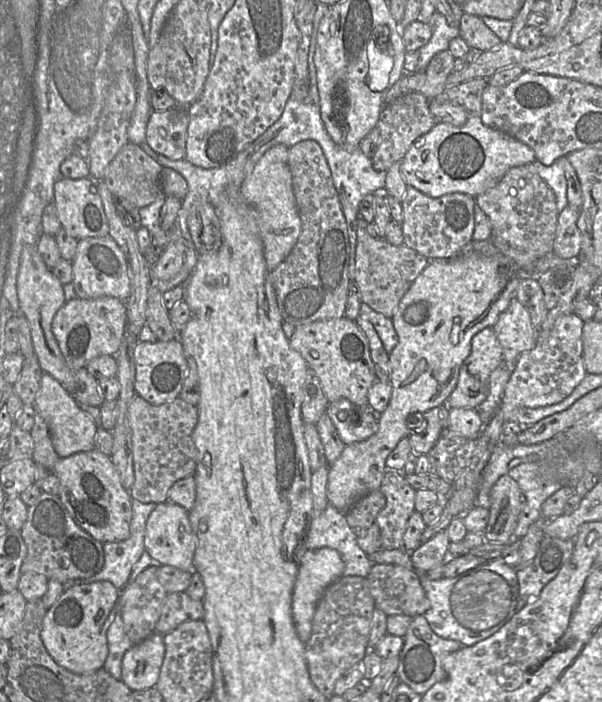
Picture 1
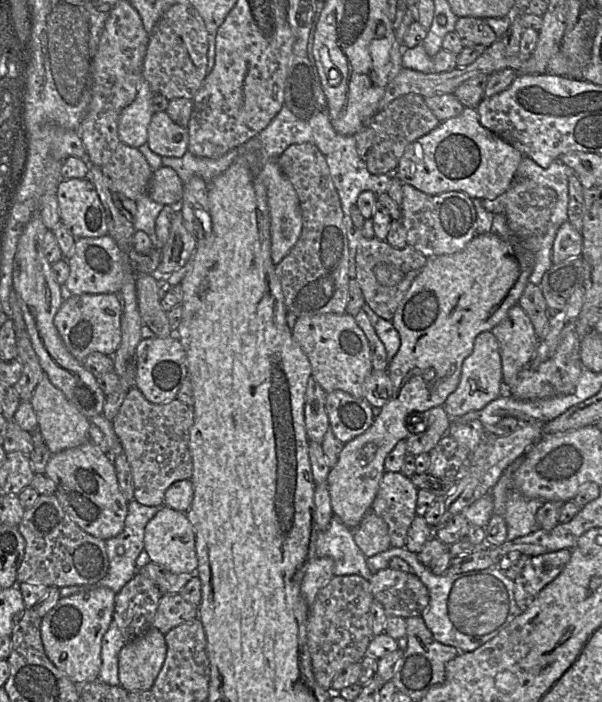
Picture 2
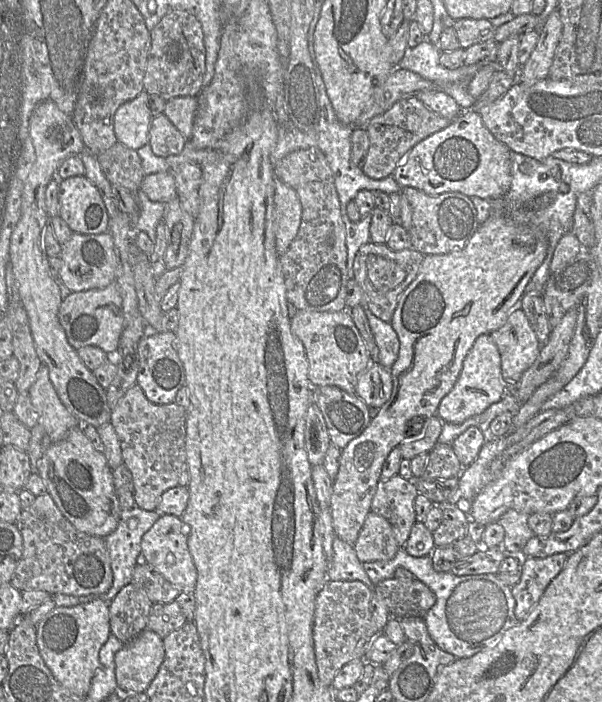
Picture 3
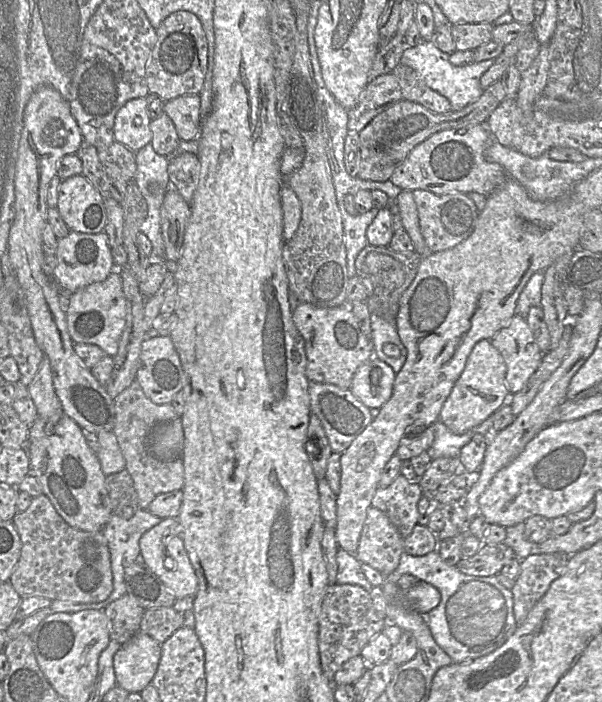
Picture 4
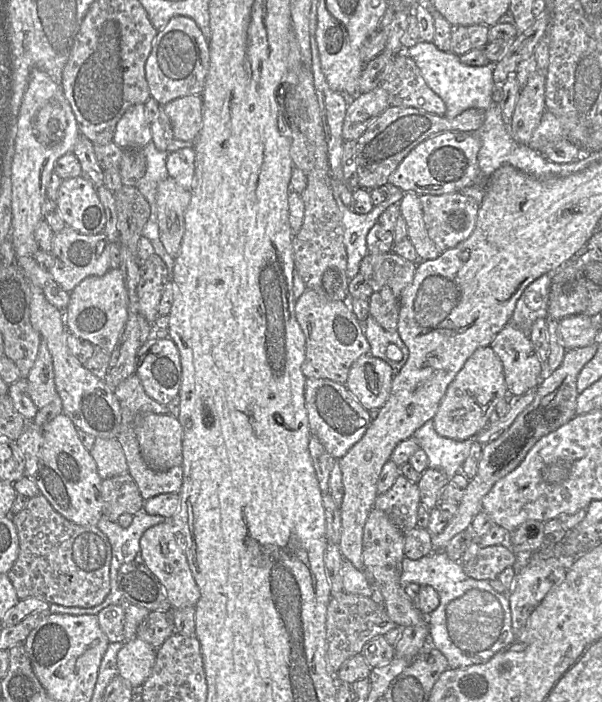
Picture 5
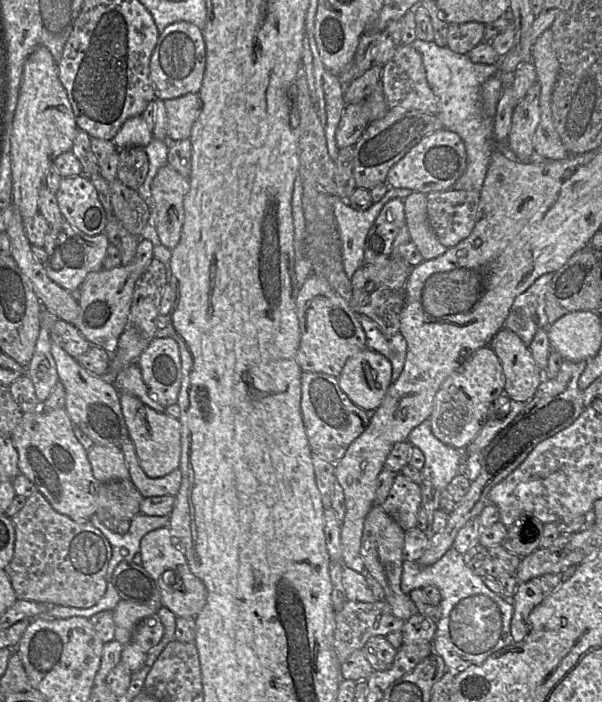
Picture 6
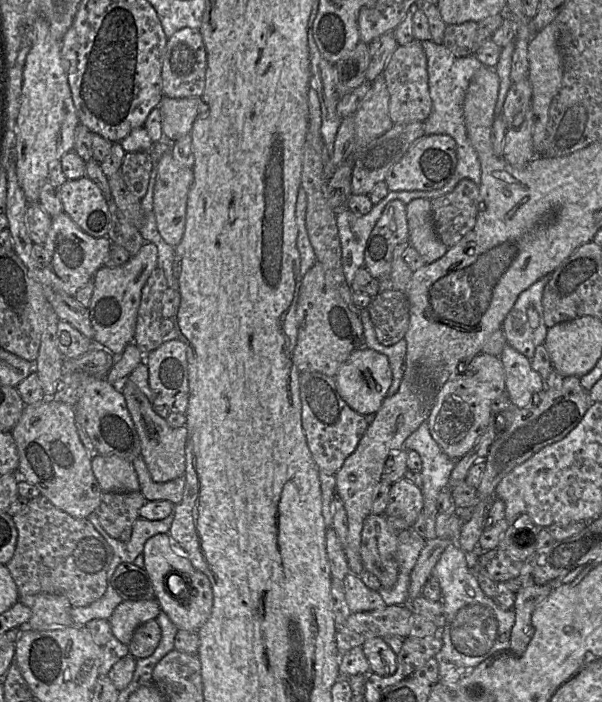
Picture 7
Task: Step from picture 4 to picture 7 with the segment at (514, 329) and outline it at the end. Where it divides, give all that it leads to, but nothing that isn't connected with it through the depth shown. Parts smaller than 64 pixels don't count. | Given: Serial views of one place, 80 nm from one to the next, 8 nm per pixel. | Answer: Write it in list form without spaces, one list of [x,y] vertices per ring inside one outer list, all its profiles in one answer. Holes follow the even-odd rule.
[[[508,343],[500,359],[505,371],[505,391],[511,404],[518,409],[528,407],[546,388],[546,381],[532,368],[531,360]]]

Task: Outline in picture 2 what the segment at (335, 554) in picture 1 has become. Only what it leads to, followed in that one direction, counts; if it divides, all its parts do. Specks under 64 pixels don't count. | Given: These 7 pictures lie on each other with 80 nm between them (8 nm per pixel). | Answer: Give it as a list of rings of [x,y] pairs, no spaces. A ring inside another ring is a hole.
[[[315,557],[308,563],[300,584],[300,593],[309,607],[319,590],[334,577],[333,568],[334,561],[330,557]]]

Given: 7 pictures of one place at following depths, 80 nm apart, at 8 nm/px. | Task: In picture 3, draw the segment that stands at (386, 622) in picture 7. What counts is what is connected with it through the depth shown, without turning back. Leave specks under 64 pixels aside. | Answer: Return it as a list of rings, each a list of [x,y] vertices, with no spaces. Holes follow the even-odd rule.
[[[329,581],[317,594],[313,619],[313,645],[318,677],[323,685],[332,686],[337,672],[355,659],[363,659],[374,637],[380,633],[370,611],[371,590],[361,581]]]

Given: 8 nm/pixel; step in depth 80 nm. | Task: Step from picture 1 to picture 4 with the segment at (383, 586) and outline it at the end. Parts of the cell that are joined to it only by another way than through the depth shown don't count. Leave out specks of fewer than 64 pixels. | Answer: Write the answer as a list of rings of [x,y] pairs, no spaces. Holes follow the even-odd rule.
[[[418,581],[408,589],[398,586],[397,593],[393,596],[393,602],[389,604],[426,617],[432,609],[438,606],[440,600],[441,595],[437,588],[425,581]]]

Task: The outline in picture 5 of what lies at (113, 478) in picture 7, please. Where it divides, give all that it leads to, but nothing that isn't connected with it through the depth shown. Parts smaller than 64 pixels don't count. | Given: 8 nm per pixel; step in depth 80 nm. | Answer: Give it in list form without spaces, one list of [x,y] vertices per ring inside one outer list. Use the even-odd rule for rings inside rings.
[[[96,438],[90,453],[103,480],[128,472],[126,457],[117,438]]]

